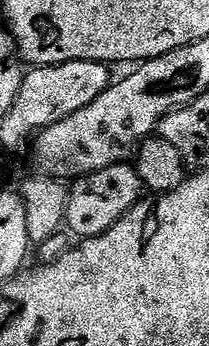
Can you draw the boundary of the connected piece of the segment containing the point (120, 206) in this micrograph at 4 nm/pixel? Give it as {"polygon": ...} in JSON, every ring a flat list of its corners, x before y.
{"polygon":[[131,162,114,164,105,170,97,170,88,176,80,176,69,188,65,209,66,227,79,238,105,234,105,230,112,228,130,208,140,203,139,192,141,193,139,172]]}

